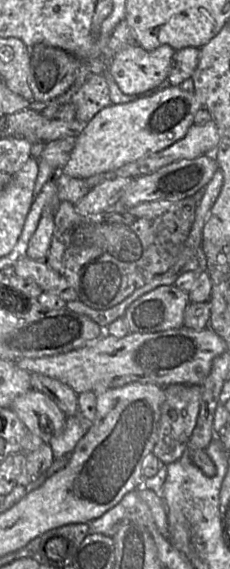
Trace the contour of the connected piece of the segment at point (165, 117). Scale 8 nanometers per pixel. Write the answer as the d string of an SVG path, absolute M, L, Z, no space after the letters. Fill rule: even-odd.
M170 86L152 96L123 104L111 104L101 109L76 137L68 162L60 171L70 177L87 179L93 175L112 172L123 165L159 152L183 138L193 124L196 112L202 108L195 93Z

